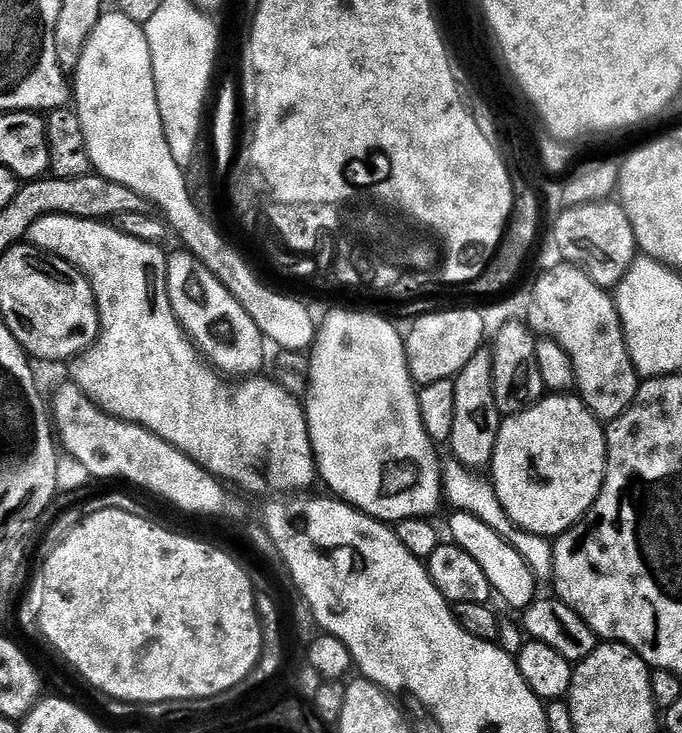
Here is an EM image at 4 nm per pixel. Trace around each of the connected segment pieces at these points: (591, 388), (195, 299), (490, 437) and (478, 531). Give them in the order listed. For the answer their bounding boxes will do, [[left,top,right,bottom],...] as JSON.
[[526,262,642,422],[168,250,266,374],[450,346,502,468],[448,510,538,612]]

